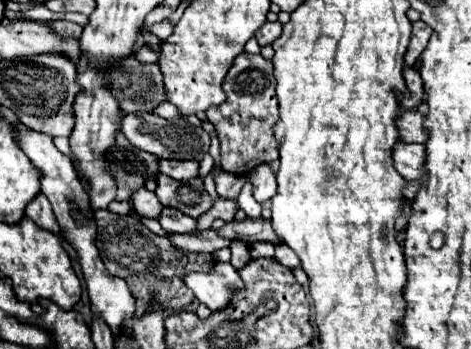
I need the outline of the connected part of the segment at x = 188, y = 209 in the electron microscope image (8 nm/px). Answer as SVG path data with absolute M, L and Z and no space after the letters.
M157 175L155 193L165 207L177 207L181 213L193 219L211 209L211 199L203 189L203 181L197 177L187 181L175 181L167 175Z

